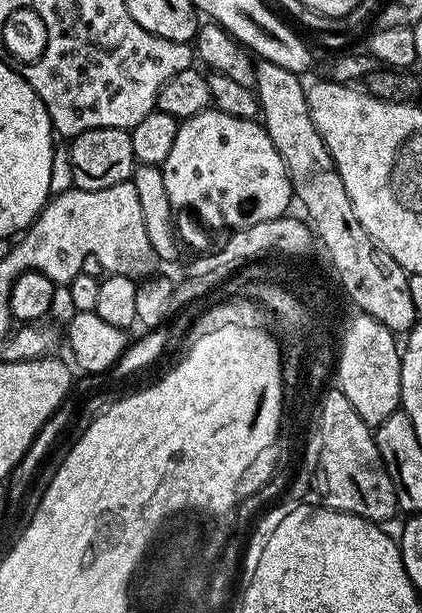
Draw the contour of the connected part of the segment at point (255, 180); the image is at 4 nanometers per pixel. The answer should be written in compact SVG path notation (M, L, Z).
M207 110L183 120L178 126L176 142L172 142L172 150L160 167L164 174L164 187L168 189L168 202L172 202L174 209L190 207L201 219L222 226L227 224L230 230L256 226L256 222L285 216L290 200L292 204L290 175L284 166L284 158L280 158L280 150L272 146L272 138L268 138L257 119L232 118L232 114Z

